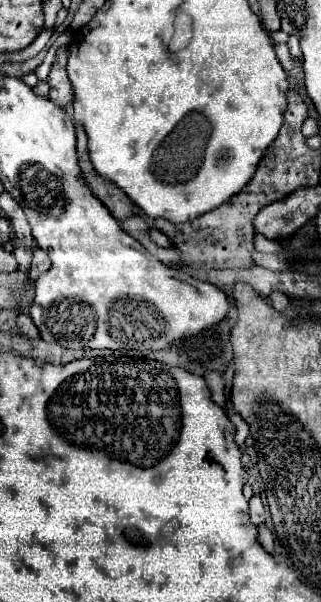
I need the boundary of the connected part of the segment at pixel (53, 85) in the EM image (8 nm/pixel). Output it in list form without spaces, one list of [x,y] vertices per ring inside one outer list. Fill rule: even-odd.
[[[67,45],[57,49],[57,55],[55,55],[55,61],[53,61],[49,79],[47,79],[49,99],[53,99],[63,109],[73,101],[73,89],[71,89],[71,81],[67,77],[65,65],[67,65]]]

